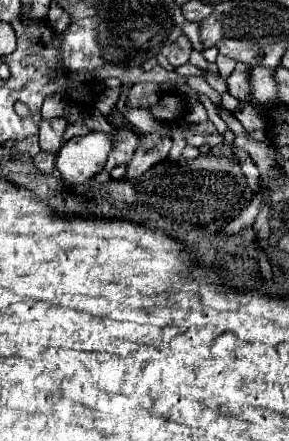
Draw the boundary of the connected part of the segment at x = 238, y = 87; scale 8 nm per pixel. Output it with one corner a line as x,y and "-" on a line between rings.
238,63
236,69
232,71
232,75
226,81
228,81
230,93
234,97
238,97
240,101
244,101
250,95
250,87
248,87
248,65
246,63

